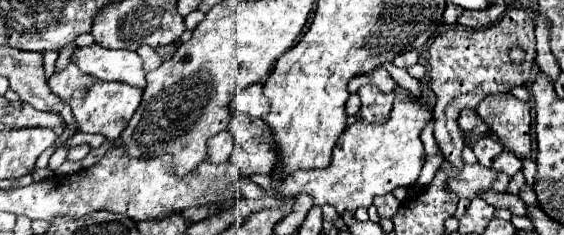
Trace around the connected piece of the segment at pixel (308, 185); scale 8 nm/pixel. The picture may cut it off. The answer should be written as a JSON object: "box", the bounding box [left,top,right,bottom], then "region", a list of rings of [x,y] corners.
{"box":[252,100,432,214],"region":[[[396,100],[390,116],[384,124],[380,122],[354,122],[350,124],[336,142],[332,164],[324,170],[296,170],[294,174],[276,180],[270,176],[254,174],[252,180],[264,190],[278,190],[284,194],[306,192],[314,198],[314,204],[332,204],[342,214],[344,210],[356,212],[356,208],[368,208],[372,198],[378,194],[388,194],[398,186],[412,186],[424,166],[426,152],[420,140],[420,132],[432,122],[432,106],[418,100]]]}

